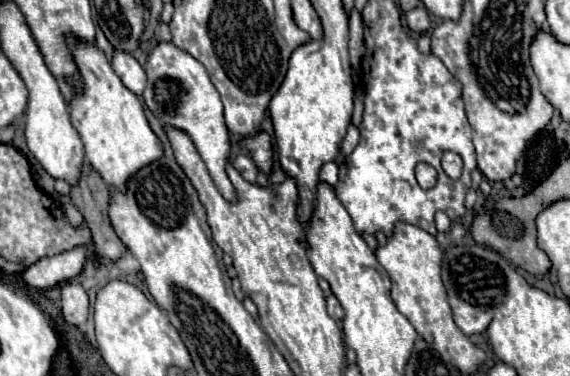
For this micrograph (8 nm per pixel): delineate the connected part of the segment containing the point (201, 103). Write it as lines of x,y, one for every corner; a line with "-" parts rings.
160,42
146,62
146,74
148,74
148,86
144,90
146,106
164,126
182,130
192,138
220,194
228,202
236,202
238,200
236,190
226,174
226,164
230,160
232,144
224,120
224,106
218,90
210,82
206,68
198,60
194,60
188,52
176,48
174,44

